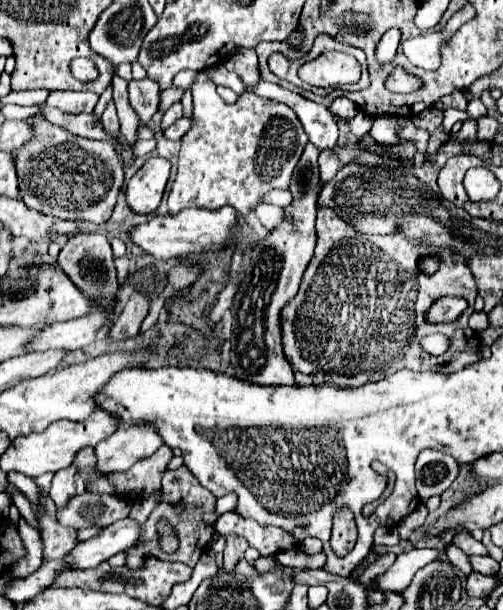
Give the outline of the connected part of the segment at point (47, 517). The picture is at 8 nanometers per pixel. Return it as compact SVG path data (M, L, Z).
M45 496L41 502L43 502L43 508L39 510L39 530L41 530L43 544L45 544L45 558L47 560L63 558L77 544L77 538L75 538L77 530L57 526L55 504L51 502L49 496Z

